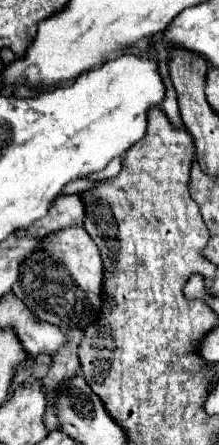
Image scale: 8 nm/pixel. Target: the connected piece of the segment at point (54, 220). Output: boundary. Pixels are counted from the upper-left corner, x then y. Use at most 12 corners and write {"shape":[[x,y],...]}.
{"shape":[[79,194],[57,198],[57,206],[25,236],[43,238],[67,226],[81,226],[85,206]]}

